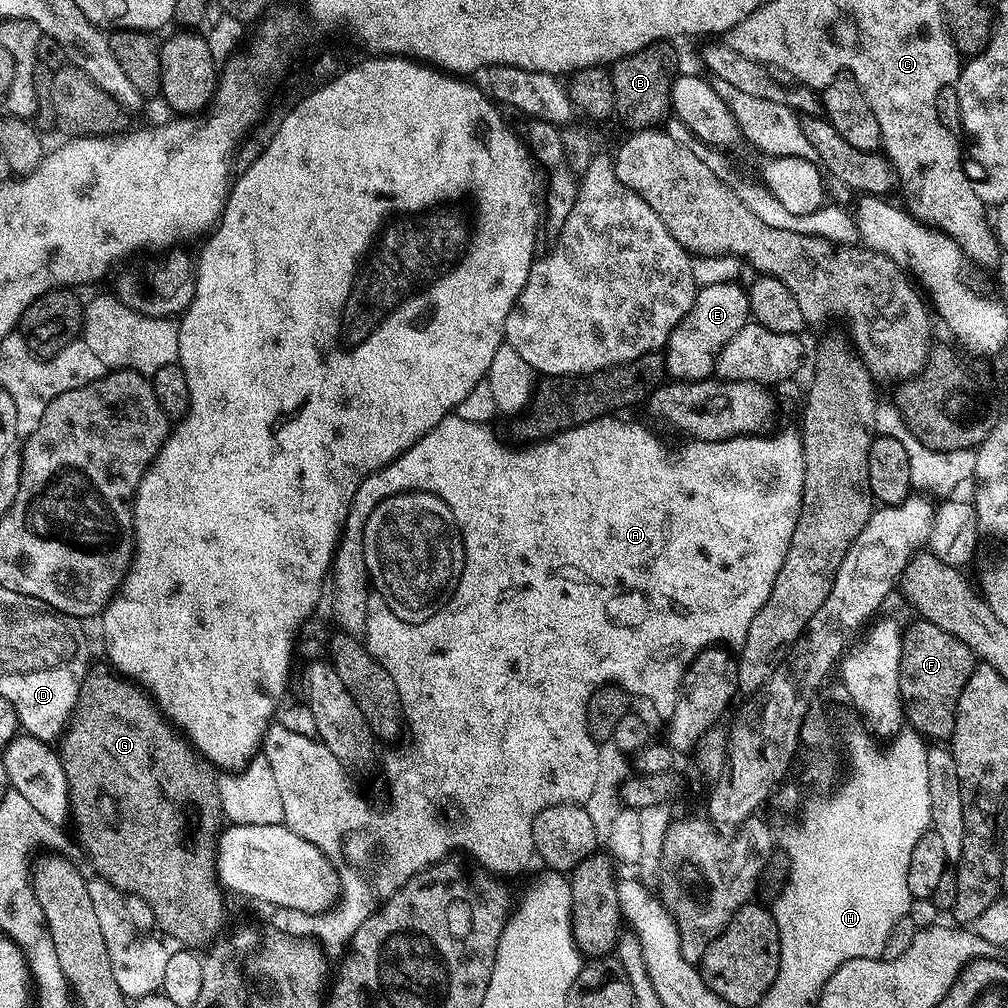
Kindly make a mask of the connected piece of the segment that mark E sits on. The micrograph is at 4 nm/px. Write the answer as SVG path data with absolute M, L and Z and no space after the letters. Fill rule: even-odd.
M739 283L701 287L694 306L690 306L686 318L674 326L666 345L671 379L676 382L709 379L717 371L720 352L749 320L748 294Z

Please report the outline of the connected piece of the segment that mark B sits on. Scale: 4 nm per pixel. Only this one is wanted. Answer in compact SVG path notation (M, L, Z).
M668 42L651 44L634 54L622 57L622 59L611 65L612 89L614 90L614 98L616 99L615 115L617 117L621 116L629 124L629 129L643 130L645 128L656 128L657 126L663 125L660 123L663 122L664 115L669 115L672 107L672 83L674 73L677 71L677 69L675 70L676 52L672 47L673 45Z

